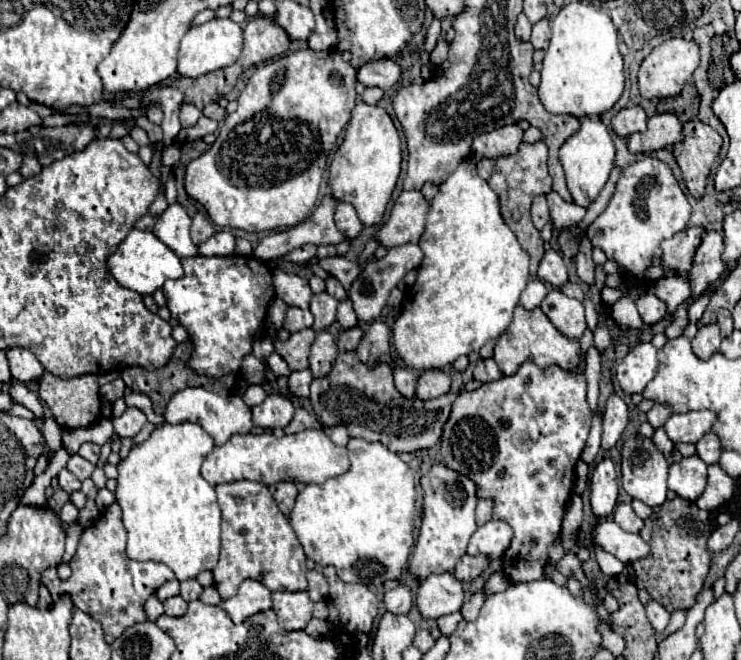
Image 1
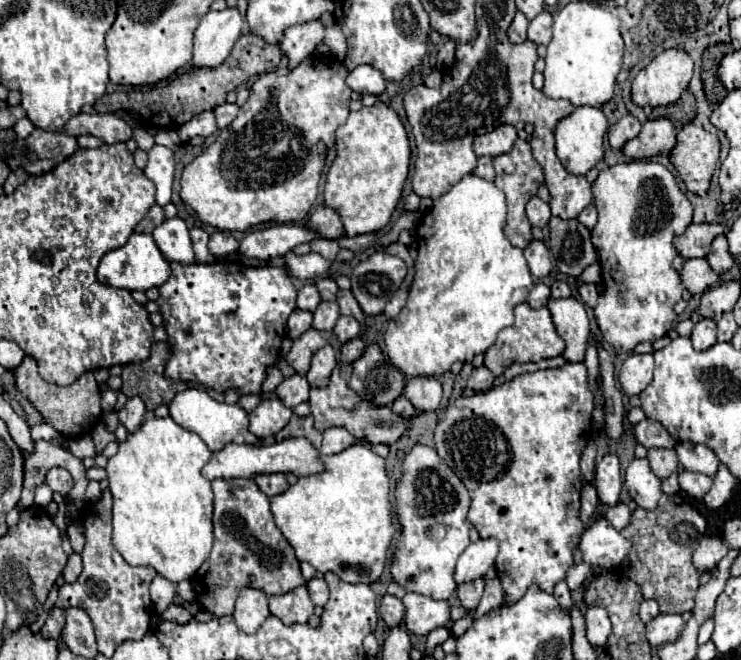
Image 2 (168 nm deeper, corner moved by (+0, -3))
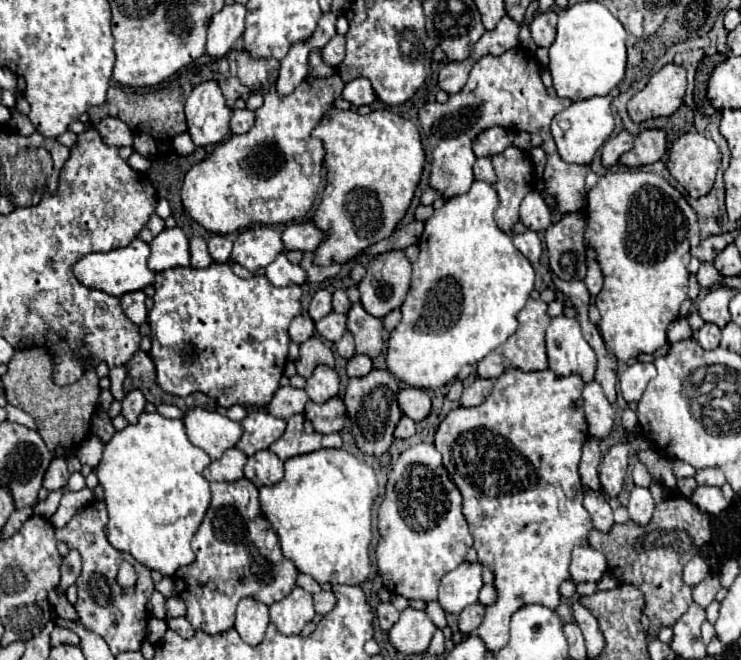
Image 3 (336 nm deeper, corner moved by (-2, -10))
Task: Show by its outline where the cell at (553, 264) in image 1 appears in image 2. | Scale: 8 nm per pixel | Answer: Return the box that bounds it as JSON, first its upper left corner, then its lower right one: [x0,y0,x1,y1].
[524,239,552,277]

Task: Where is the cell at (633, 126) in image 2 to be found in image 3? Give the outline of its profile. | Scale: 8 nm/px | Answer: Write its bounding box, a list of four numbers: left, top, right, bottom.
[602,130,634,166]

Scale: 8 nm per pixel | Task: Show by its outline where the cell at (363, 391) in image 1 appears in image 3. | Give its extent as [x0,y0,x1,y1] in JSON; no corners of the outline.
[306,396,346,434]

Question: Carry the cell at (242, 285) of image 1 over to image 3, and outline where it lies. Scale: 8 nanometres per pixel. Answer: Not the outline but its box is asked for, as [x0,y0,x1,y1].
[148,264,302,408]

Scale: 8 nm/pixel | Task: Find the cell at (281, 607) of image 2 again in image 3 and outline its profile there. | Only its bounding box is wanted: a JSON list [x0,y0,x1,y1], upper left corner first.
[270,588,314,634]

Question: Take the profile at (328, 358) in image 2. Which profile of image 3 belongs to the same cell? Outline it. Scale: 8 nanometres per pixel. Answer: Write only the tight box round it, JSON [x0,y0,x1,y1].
[306,364,338,404]

